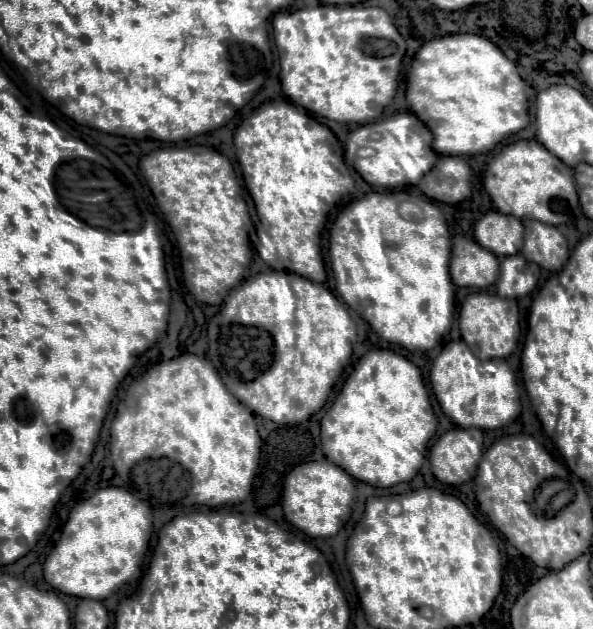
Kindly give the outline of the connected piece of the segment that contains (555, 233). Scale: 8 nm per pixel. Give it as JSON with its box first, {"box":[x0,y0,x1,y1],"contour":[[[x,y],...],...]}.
{"box":[522,219,570,271],"contour":[[[526,219],[522,223],[526,229],[522,255],[526,261],[532,261],[548,271],[560,271],[570,253],[564,235],[556,227],[534,219]]]}

